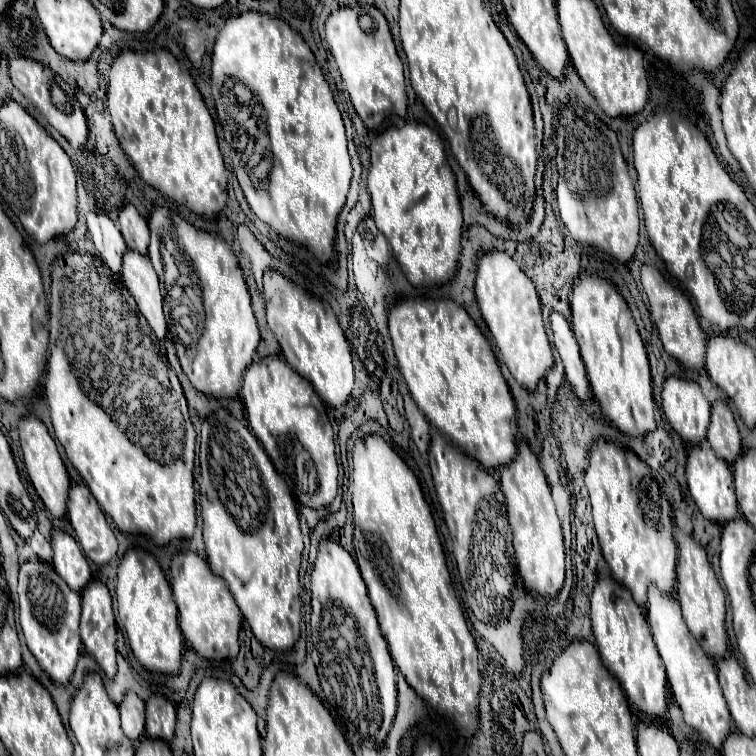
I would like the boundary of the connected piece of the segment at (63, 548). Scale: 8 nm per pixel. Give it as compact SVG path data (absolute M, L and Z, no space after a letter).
M54 530L52 534L52 566L66 580L66 584L80 592L90 582L90 566L78 546L78 542L64 530Z

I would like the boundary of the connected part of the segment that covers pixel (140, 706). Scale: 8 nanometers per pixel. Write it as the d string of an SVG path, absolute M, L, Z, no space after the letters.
M126 692L124 700L120 702L120 716L124 734L132 742L140 740L144 734L144 702L138 698L136 692Z

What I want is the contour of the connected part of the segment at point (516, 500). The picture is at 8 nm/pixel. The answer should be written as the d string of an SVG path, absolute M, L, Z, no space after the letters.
M526 438L520 440L516 458L502 468L500 486L506 496L508 520L514 530L514 550L518 558L518 572L524 578L524 584L530 592L554 598L564 584L566 554L564 554L562 524L556 514L556 506L552 500L546 474Z

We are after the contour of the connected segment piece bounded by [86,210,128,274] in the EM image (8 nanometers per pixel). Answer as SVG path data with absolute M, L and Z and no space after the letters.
M96 210L86 212L86 224L100 258L110 266L114 274L118 274L122 264L122 254L128 250L118 226L108 218L106 212L96 212Z

